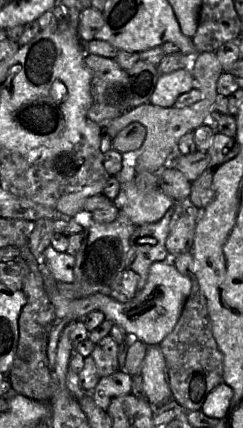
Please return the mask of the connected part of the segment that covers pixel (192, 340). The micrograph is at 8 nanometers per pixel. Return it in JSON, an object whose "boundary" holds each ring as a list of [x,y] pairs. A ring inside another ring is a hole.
{"boundary":[[[196,280],[174,329],[158,346],[165,358],[172,399],[187,412],[201,410],[208,394],[223,382],[223,354],[213,337],[206,298]]]}

